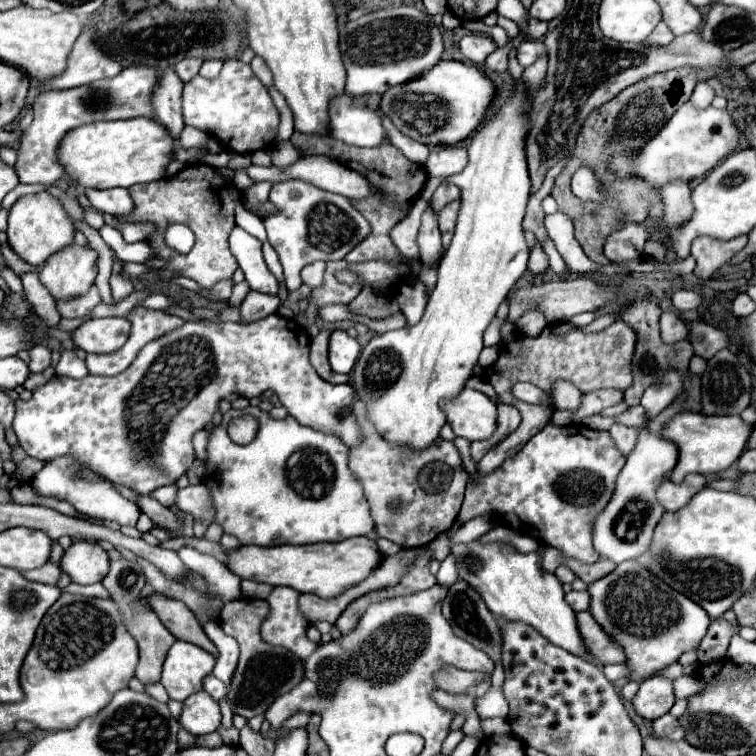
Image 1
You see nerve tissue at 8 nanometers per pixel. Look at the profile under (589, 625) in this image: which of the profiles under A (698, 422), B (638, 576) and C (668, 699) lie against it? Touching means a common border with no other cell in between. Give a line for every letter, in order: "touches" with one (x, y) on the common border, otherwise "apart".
A: apart
B: touches (608, 635)
C: apart

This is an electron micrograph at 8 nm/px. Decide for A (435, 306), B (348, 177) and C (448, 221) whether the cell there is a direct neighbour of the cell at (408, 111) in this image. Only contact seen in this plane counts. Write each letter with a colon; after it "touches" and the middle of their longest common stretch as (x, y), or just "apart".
A: touches (477, 126)
B: apart
C: apart

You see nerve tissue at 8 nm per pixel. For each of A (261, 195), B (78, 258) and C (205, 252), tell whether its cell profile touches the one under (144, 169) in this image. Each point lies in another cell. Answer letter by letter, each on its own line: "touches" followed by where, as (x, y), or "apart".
A: apart
B: apart
C: touches (147, 182)

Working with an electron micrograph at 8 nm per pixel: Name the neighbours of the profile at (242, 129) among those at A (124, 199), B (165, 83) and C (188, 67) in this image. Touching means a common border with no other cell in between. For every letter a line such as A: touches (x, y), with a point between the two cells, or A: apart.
A: apart
B: touches (181, 105)
C: touches (191, 77)

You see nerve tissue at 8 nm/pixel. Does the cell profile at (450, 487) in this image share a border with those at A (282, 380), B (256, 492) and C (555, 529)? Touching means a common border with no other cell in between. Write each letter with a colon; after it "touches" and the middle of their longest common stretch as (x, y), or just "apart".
A: touches (357, 424)
B: touches (361, 486)
C: touches (467, 481)

